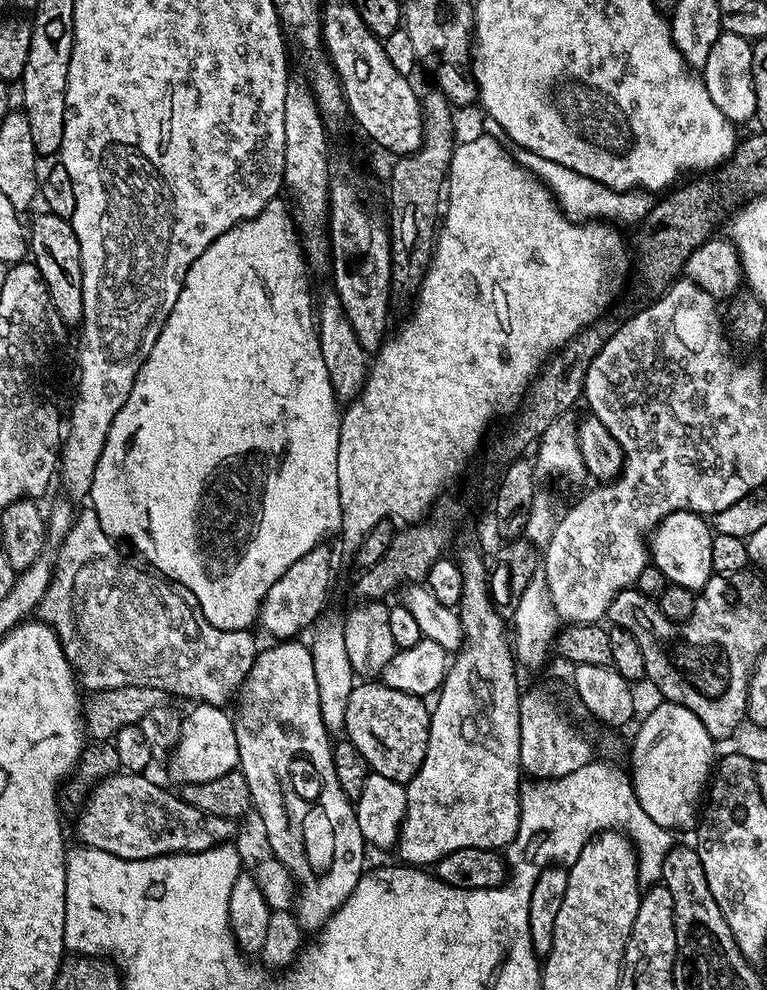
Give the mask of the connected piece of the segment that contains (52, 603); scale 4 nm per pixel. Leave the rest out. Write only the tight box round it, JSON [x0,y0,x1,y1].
[36,506,258,705]

